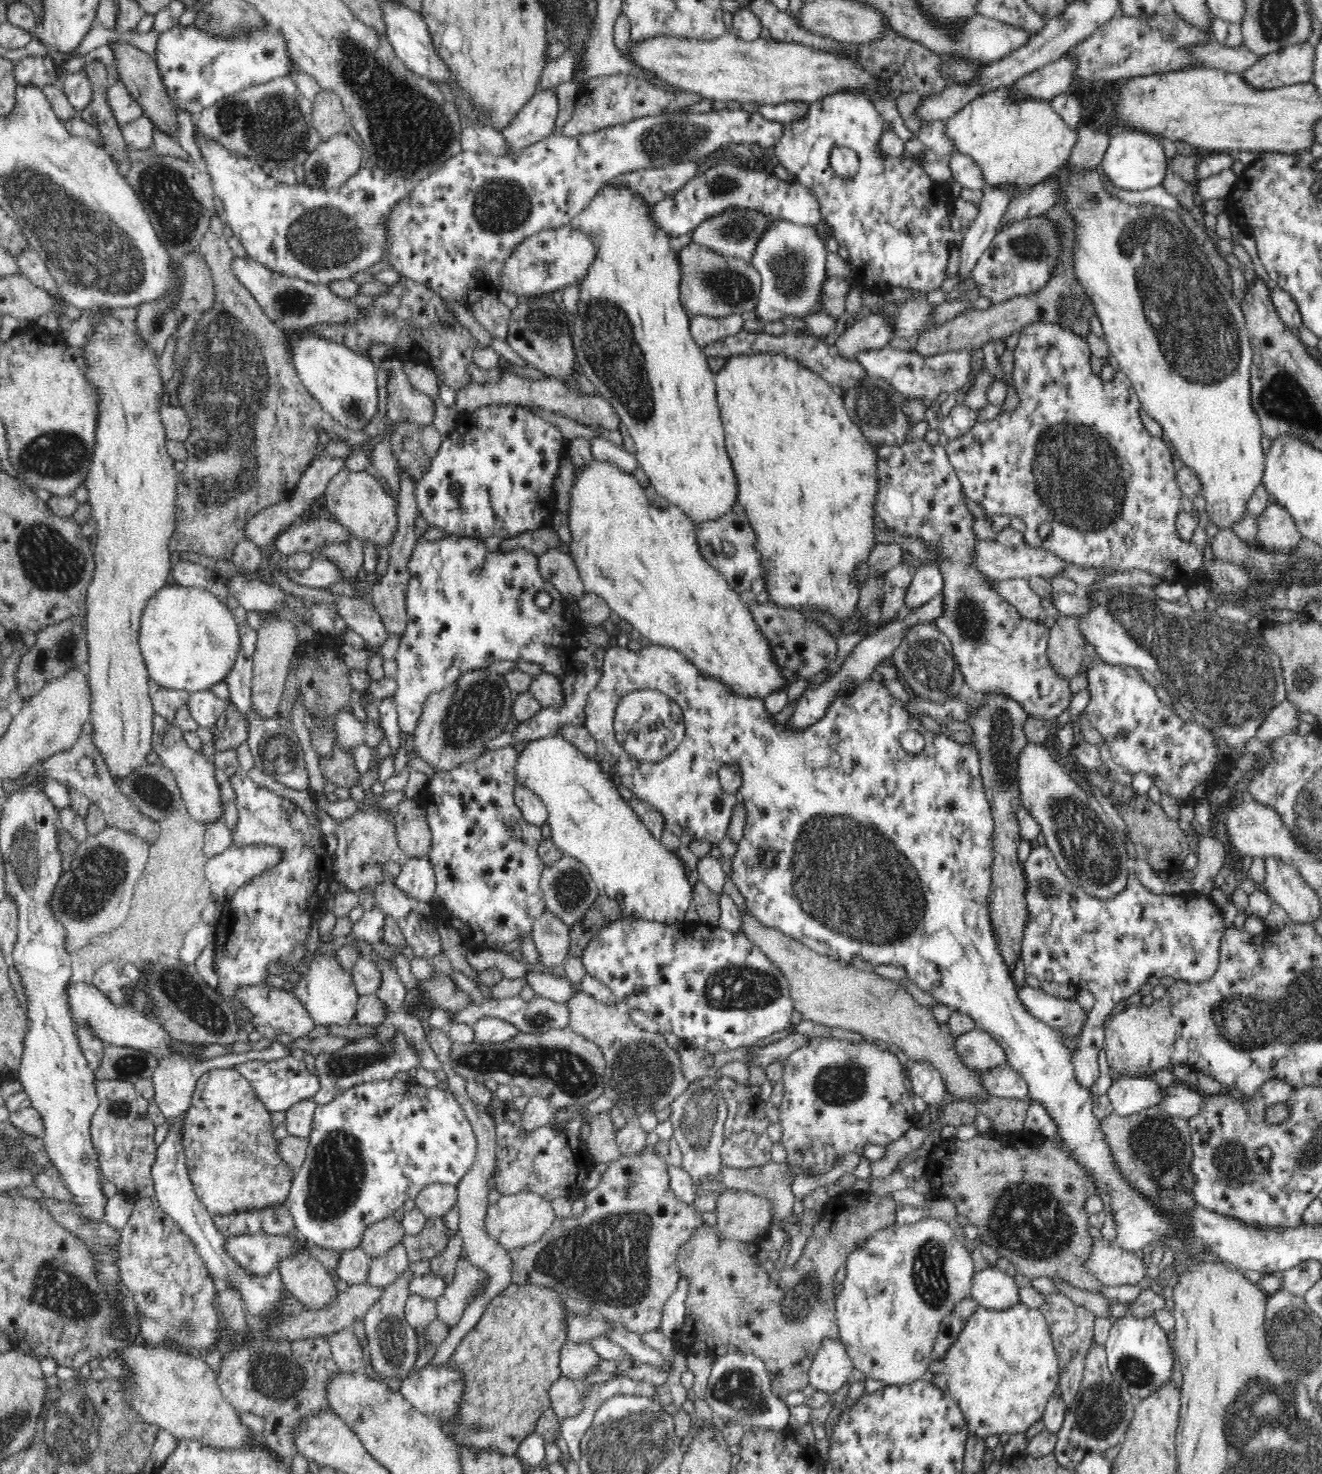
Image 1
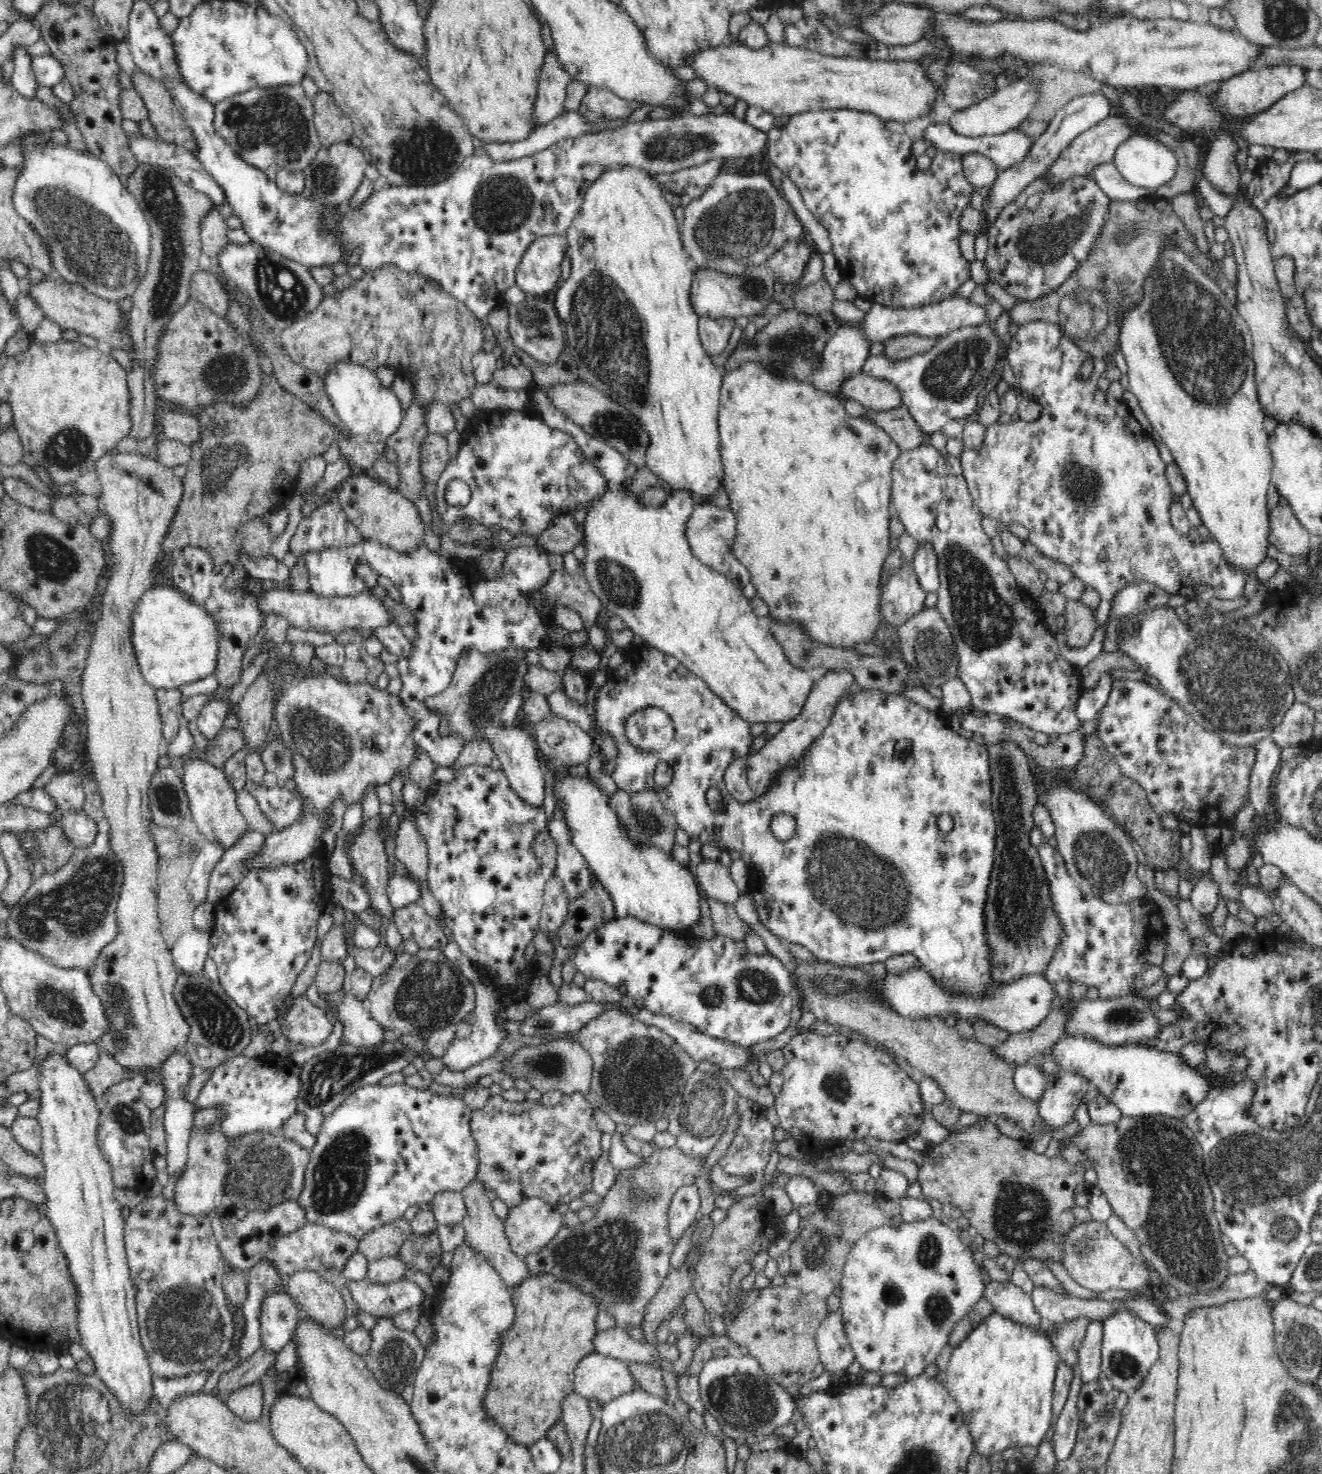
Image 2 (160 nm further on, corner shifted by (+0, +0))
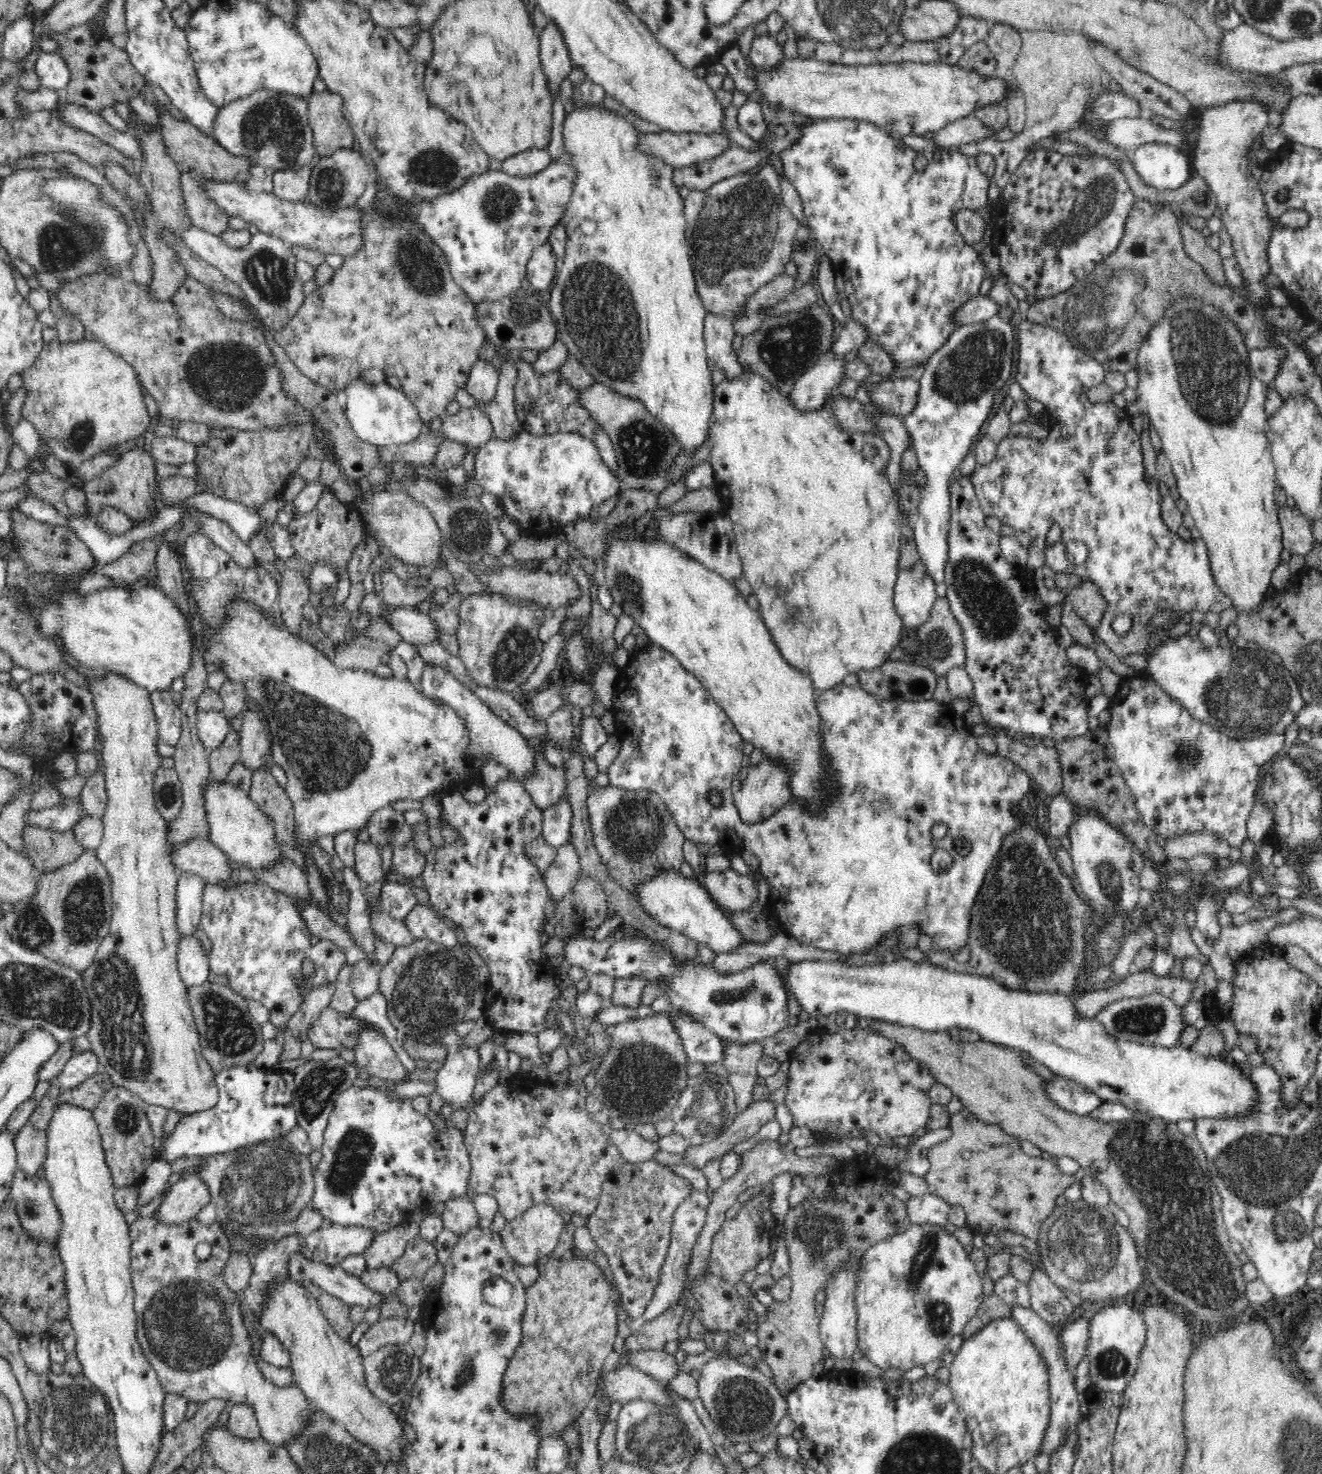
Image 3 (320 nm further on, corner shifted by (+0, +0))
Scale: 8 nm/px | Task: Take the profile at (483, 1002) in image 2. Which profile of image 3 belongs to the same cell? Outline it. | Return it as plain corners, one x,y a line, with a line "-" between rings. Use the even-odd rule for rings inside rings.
456,1032
446,1033
440,1040
447,1046
447,1055
445,1063
435,1074
435,1091
440,1094
444,1102
452,1106
453,1110
458,1110
458,1108
464,1108
472,1100
476,1075
479,1071
479,1052
477,1048
464,1047
460,1041
462,1038

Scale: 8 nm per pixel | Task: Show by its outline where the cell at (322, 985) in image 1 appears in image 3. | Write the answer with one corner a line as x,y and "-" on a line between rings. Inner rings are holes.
368,1030
358,1036
354,1053
355,1062
363,1072
368,1072
369,1076
399,1083
404,1082
408,1076
408,1071
396,1052
380,1032

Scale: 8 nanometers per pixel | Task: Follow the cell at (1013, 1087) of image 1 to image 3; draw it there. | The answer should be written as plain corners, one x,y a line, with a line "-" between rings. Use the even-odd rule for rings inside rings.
1056,1075
1055,1079
1044,1080
1044,1083
1046,1083
1045,1096
1060,1108
1077,1115
1088,1115
1088,1112
1096,1110
1104,1101
1083,1084
1062,1076

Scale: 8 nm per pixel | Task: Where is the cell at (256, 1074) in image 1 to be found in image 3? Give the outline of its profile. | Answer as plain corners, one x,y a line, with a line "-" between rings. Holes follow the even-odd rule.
253,1064
226,1068
214,1076
218,1087
218,1102
208,1110
181,1118
174,1132
156,1151
156,1160
170,1165
179,1158
204,1158
227,1154
248,1144
284,1137
298,1125
292,1105
295,1089
294,1074
280,1073
276,1067
259,1069

